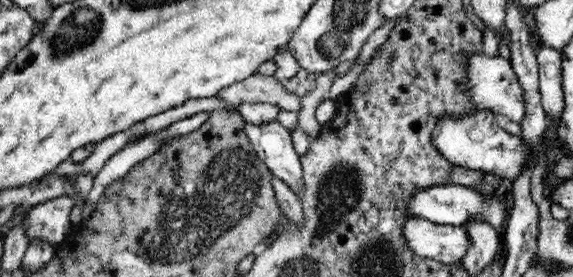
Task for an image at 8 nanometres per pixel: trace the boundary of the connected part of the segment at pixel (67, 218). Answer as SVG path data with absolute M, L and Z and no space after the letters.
M78 192L63 195L29 209L29 236L45 235L59 245L71 231L71 213L74 208L83 207Z

